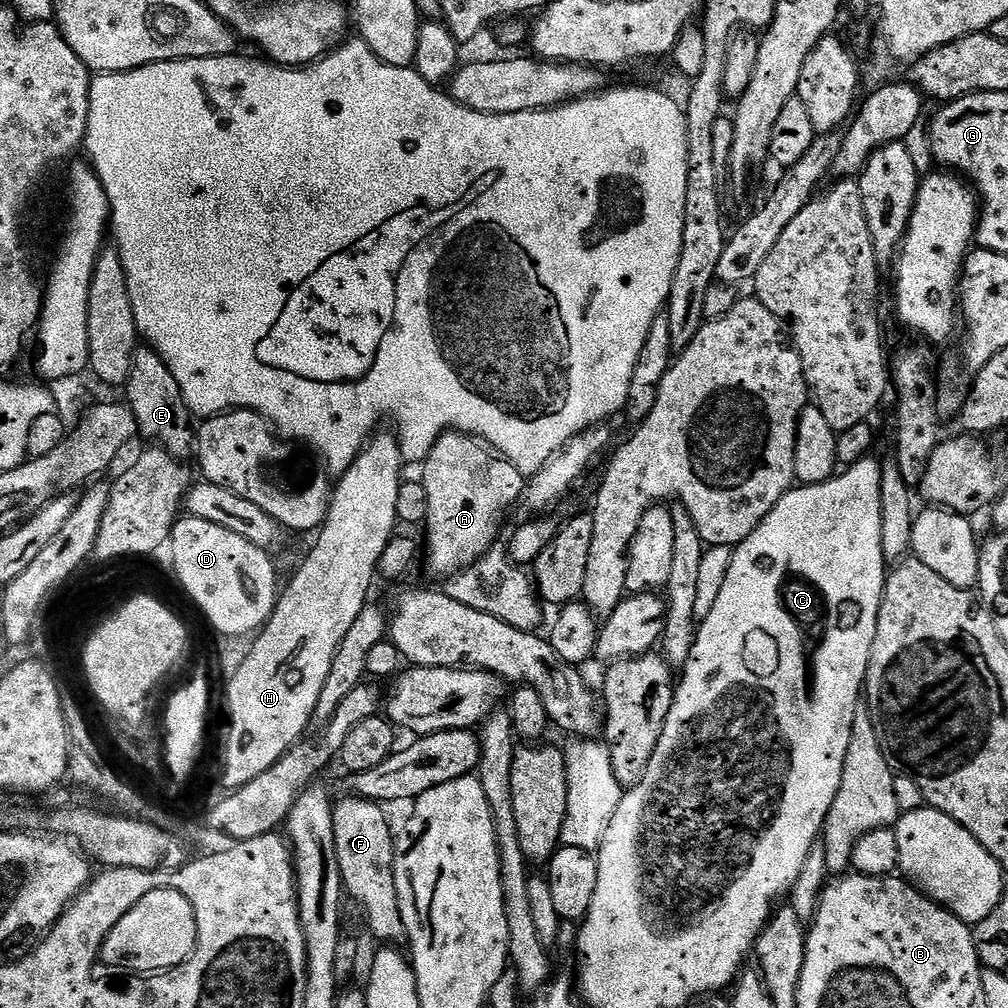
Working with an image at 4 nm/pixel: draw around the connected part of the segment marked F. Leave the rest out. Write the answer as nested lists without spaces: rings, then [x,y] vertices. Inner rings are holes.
[[[345,795],[344,800],[337,799],[332,809],[334,818],[334,846],[340,867],[342,888],[360,903],[364,911],[364,920],[368,928],[384,940],[385,945],[400,946],[405,943],[404,923],[398,910],[398,898],[394,886],[394,862],[396,845],[394,828],[388,825],[379,803],[363,800],[360,796]]]

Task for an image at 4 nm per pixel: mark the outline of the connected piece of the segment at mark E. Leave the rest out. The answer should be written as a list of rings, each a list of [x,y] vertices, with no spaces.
[[[140,346],[132,363],[132,373],[126,385],[126,403],[136,419],[136,431],[153,445],[165,448],[175,460],[187,461],[193,455],[197,429],[192,428],[194,417],[182,398],[182,390],[174,374],[162,362],[151,346]]]

